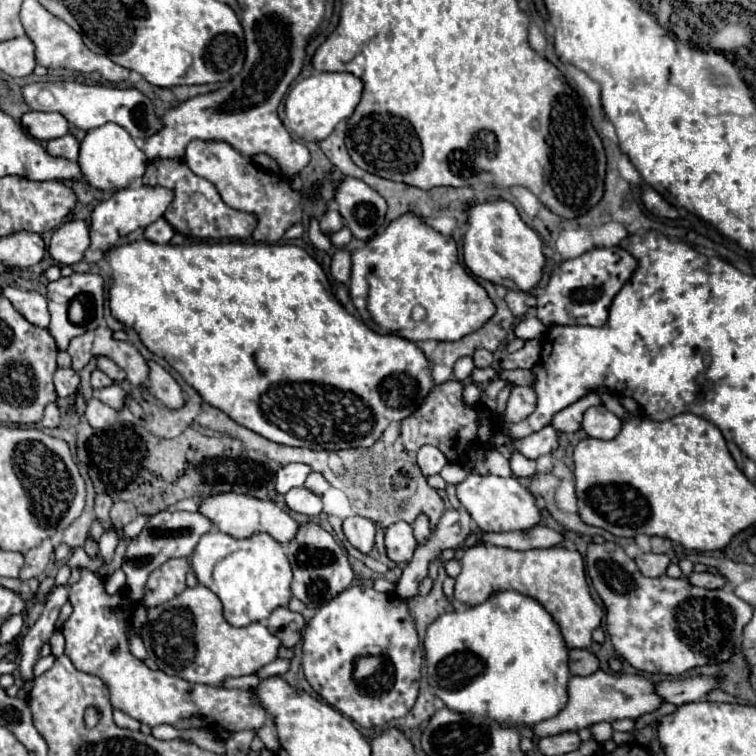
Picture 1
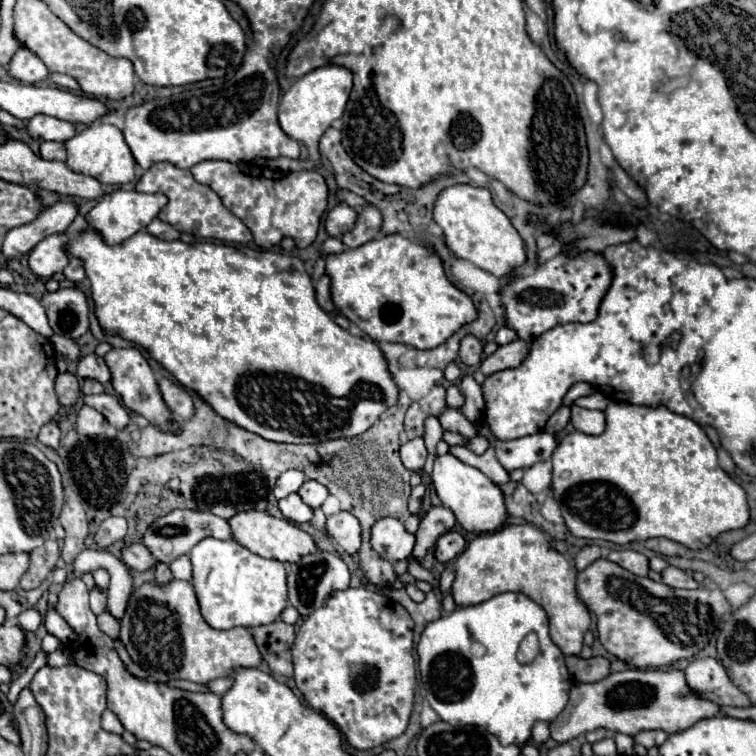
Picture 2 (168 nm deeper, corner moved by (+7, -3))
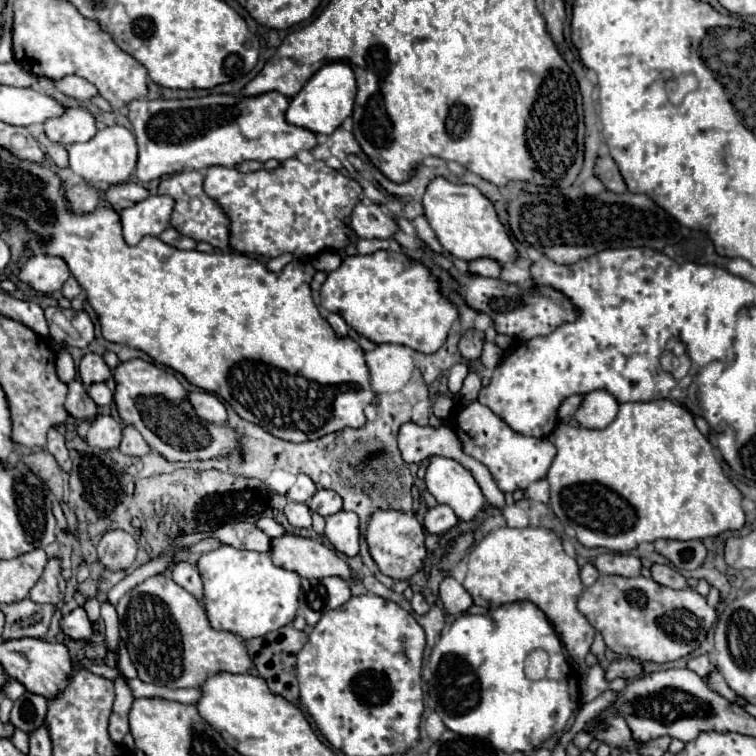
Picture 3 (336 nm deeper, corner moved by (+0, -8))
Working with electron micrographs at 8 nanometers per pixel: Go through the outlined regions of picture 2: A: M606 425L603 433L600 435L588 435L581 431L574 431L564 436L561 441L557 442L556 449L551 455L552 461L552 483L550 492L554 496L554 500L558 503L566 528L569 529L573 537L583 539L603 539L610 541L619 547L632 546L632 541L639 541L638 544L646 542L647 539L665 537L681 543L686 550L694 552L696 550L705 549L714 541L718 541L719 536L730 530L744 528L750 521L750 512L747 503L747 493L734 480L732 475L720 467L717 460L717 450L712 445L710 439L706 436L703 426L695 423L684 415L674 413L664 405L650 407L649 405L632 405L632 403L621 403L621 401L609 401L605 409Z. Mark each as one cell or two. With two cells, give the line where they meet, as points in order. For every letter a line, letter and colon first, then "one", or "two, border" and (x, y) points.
A: one

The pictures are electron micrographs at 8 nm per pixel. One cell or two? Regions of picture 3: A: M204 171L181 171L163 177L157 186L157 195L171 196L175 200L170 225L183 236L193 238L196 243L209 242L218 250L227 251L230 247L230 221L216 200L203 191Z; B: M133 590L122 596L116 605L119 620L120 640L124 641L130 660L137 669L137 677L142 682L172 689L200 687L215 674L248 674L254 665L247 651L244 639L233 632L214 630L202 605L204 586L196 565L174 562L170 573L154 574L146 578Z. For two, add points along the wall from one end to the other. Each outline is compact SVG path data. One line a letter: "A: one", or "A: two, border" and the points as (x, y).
A: one
B: two, border (170, 573), (176, 583), (187, 589), (201, 601)

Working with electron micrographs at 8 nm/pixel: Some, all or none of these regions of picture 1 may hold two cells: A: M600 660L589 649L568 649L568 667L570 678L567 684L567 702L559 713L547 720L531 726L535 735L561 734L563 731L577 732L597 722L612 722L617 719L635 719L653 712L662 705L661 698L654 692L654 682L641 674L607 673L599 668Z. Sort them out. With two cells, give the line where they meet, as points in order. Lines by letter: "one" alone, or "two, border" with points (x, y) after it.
A: two, border (598, 669), (588, 675), (570, 675)

